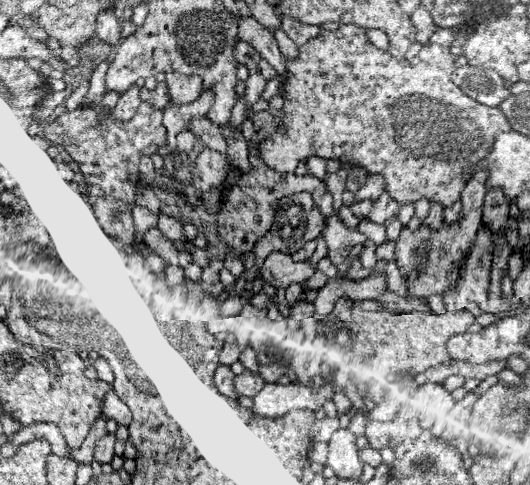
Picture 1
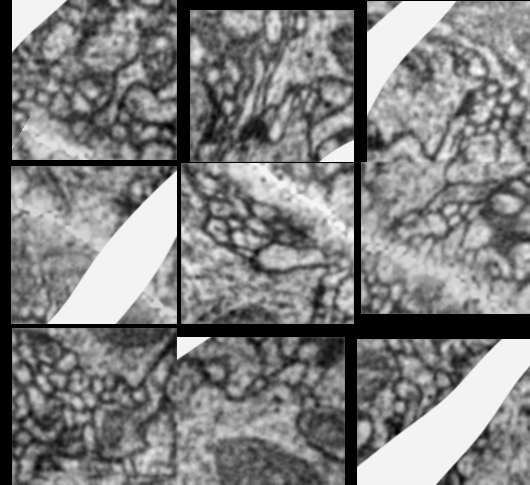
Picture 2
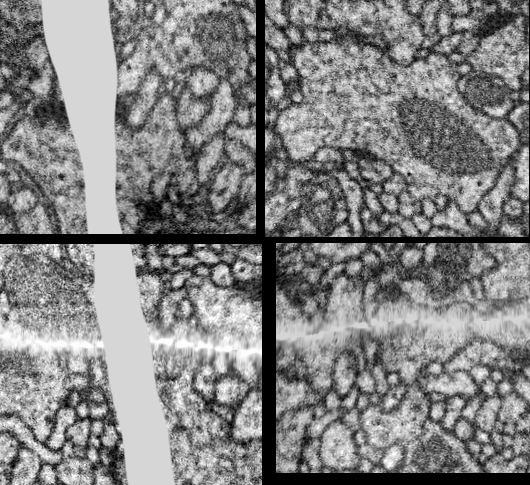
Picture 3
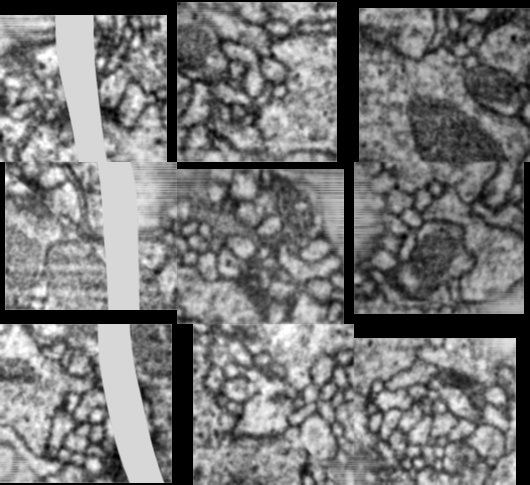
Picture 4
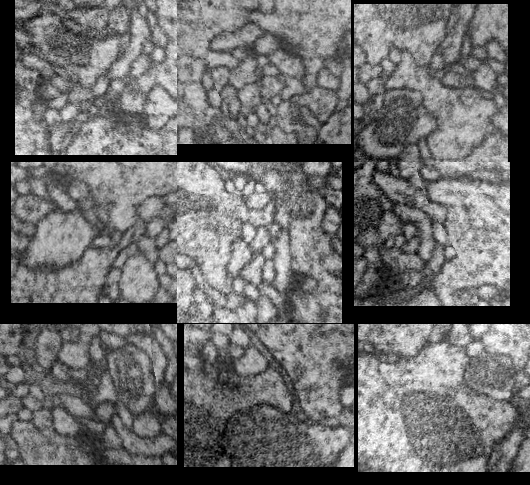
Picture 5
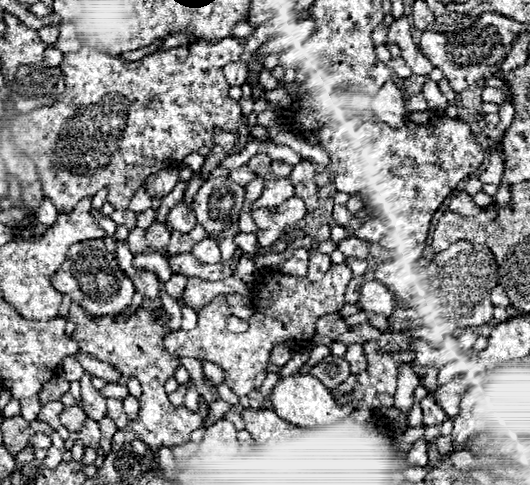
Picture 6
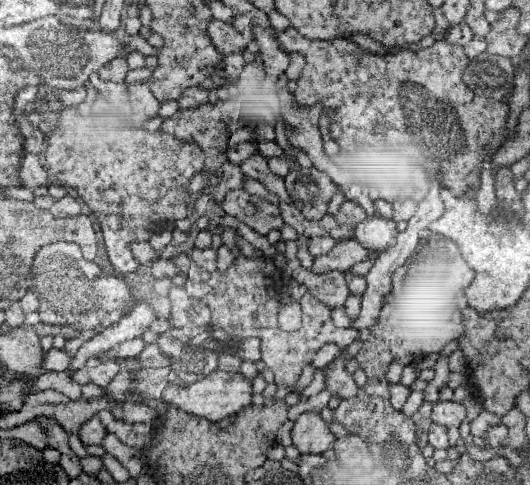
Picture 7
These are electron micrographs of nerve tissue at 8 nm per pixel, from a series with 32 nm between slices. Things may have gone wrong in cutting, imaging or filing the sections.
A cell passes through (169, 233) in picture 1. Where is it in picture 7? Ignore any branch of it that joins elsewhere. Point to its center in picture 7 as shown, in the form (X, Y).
(144, 252)

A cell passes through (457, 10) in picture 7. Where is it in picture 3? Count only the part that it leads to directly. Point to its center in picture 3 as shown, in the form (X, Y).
(460, 5)

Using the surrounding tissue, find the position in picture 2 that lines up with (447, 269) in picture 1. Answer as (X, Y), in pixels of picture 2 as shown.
(135, 435)

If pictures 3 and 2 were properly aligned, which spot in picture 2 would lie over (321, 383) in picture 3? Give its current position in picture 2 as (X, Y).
(334, 250)

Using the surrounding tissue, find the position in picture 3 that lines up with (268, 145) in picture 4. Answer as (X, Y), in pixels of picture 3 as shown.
(291, 148)

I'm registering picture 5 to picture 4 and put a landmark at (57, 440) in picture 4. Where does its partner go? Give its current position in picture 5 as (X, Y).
(232, 272)

